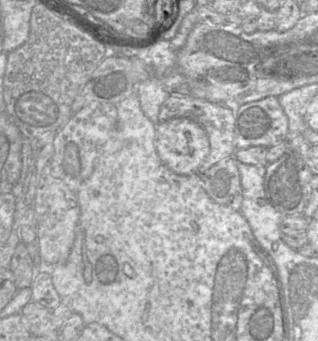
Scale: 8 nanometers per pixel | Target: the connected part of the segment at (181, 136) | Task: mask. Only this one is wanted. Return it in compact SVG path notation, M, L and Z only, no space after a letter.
M184 117L156 124L155 147L162 163L179 175L198 172L210 151L209 138L203 127Z

